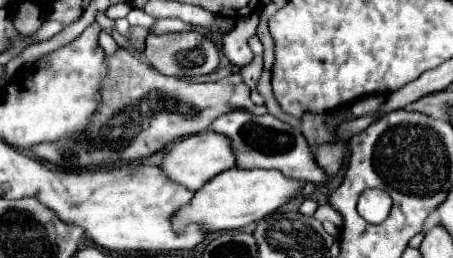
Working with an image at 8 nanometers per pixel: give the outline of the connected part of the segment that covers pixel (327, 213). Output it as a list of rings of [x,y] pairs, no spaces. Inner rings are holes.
[[[327,203],[317,207],[317,211],[315,211],[315,219],[317,219],[317,221],[321,221],[321,223],[323,223],[323,221],[331,221],[331,223],[335,223],[337,227],[341,227],[341,225],[343,225],[343,223],[341,223],[341,221],[343,221],[343,217],[341,217],[341,215],[331,207],[331,205],[327,205]]]

